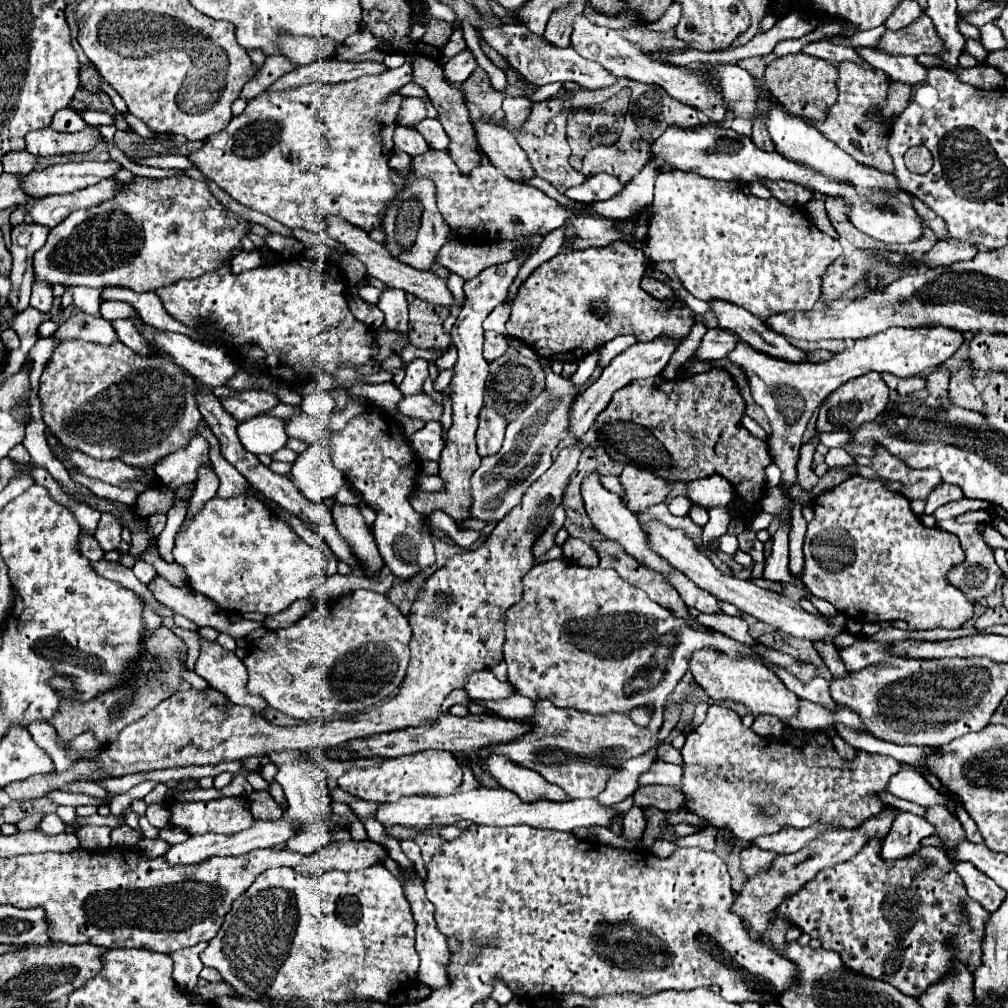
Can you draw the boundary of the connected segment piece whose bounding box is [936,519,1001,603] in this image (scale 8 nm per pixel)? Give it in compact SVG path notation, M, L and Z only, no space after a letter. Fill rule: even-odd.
M947 519L942 521L937 521L936 525L954 535L956 535L960 541L961 549L965 551L965 561L955 565L955 569L951 569L951 573L947 573L947 579L951 579L953 585L957 585L957 589L961 589L965 593L965 597L973 603L977 603L979 599L987 597L989 593L993 593L993 589L997 587L999 583L999 577L1001 577L1001 569L997 567L995 559L993 559L993 549L983 541L983 537L979 535L977 531L977 525L975 523L969 523L969 525L959 525L955 523L953 519ZM957 527L961 527L963 531L959 533Z

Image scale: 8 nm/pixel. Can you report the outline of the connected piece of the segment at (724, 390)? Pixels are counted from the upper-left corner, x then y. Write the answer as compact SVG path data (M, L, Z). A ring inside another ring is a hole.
M709 369L705 373L697 373L691 377L675 377L675 379L665 379L663 375L637 379L621 387L613 395L607 409L603 409L597 415L597 423L603 421L603 427L597 429L599 445L603 445L609 457L615 461L647 469L649 473L655 473L657 477L663 477L667 481L689 483L713 475L717 465L715 445L737 431L744 410L745 399L735 379L725 369Z

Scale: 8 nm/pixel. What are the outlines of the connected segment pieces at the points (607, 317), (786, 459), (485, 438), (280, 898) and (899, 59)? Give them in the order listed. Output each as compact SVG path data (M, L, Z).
M627 241L579 253L561 251L537 267L519 287L507 333L549 361L581 359L617 335L637 335L639 341L651 341L659 335L685 337L695 323L695 313L679 299L659 301L643 291L639 283L645 267L643 251L633 249Z
M931 325L923 329L887 329L883 333L857 339L853 347L833 355L829 361L823 363L791 363L777 357L767 357L767 353L759 353L757 349L751 349L745 341L739 341L739 345L729 353L729 359L743 367L751 393L757 405L761 405L769 417L771 423L771 437L767 439L769 453L773 463L781 469L781 483L777 487L771 487L765 491L761 499L761 511L775 515L779 521L791 519L795 501L789 497L787 489L797 483L797 461L799 461L799 449L801 449L801 437L807 429L809 419L813 413L823 405L823 401L841 385L845 385L849 379L855 379L859 375L865 375L869 371L877 373L893 373L897 377L915 377L931 367L941 365L945 359L949 359L963 343L963 335L957 329L943 327L943 325Z
M483 407L479 413L479 429L477 429L477 447L479 455L495 455L501 449L503 433L505 433L507 421L497 415L493 409Z
M383 863L363 871L327 871L321 875L301 875L291 867L269 869L233 903L219 933L201 953L205 967L221 973L237 993L251 999L307 999L341 1003L353 997L385 1001L405 981L417 977L419 957L415 953L415 921L403 901L399 881Z
M857 49L857 53L869 61L873 67L883 69L889 73L893 81L903 81L903 83L923 83L925 81L925 69L923 65L917 63L915 57L905 57L905 55L889 55L881 51L867 51L867 49Z

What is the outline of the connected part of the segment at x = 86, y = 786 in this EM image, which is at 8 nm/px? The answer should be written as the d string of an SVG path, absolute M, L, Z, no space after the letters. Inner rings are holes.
M73 781L73 783L67 783L61 787L61 791L71 791L71 793L85 793L85 795L91 795L91 797L99 797L99 799L105 799L107 797L107 791L101 789L95 781Z

